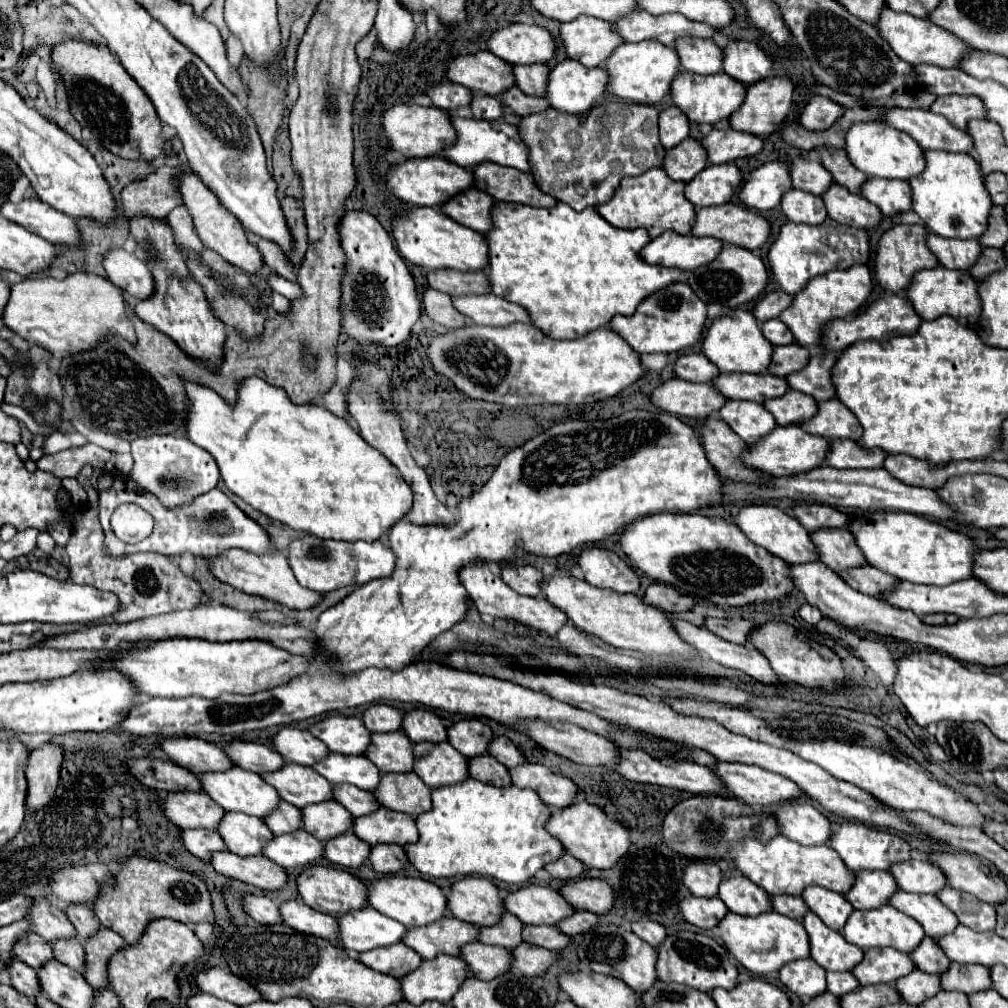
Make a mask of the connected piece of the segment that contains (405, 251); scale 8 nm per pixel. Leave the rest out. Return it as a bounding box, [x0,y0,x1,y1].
[392,208,488,270]

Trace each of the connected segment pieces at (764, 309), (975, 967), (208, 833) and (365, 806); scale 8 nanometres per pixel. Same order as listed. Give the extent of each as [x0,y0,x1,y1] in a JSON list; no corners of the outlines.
[[752,290,792,322],[940,962,992,994],[180,830,226,860],[332,784,380,816]]

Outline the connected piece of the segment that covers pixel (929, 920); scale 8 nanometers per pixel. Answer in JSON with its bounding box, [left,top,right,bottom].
[888,890,958,938]

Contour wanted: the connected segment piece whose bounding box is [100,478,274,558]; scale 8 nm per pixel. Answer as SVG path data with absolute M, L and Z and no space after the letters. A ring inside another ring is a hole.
M116 478L114 484L124 482L124 492L118 492L116 488L112 488L110 492L102 492L100 494L100 524L104 530L104 554L112 556L112 558L120 558L120 556L128 556L128 554L136 554L136 552L160 552L160 554L182 554L182 552L192 552L204 558L212 558L228 548L244 548L250 552L274 552L268 534L254 522L250 520L222 490L214 488L202 496L198 496L192 504L168 510L164 508L156 496L152 496L150 492L142 492L140 488L136 488L134 482L130 482L128 478ZM124 502L132 502L142 506L152 518L154 518L154 530L152 534L142 540L140 544L124 544L120 542L112 528L110 528L110 516L112 512L124 504Z

